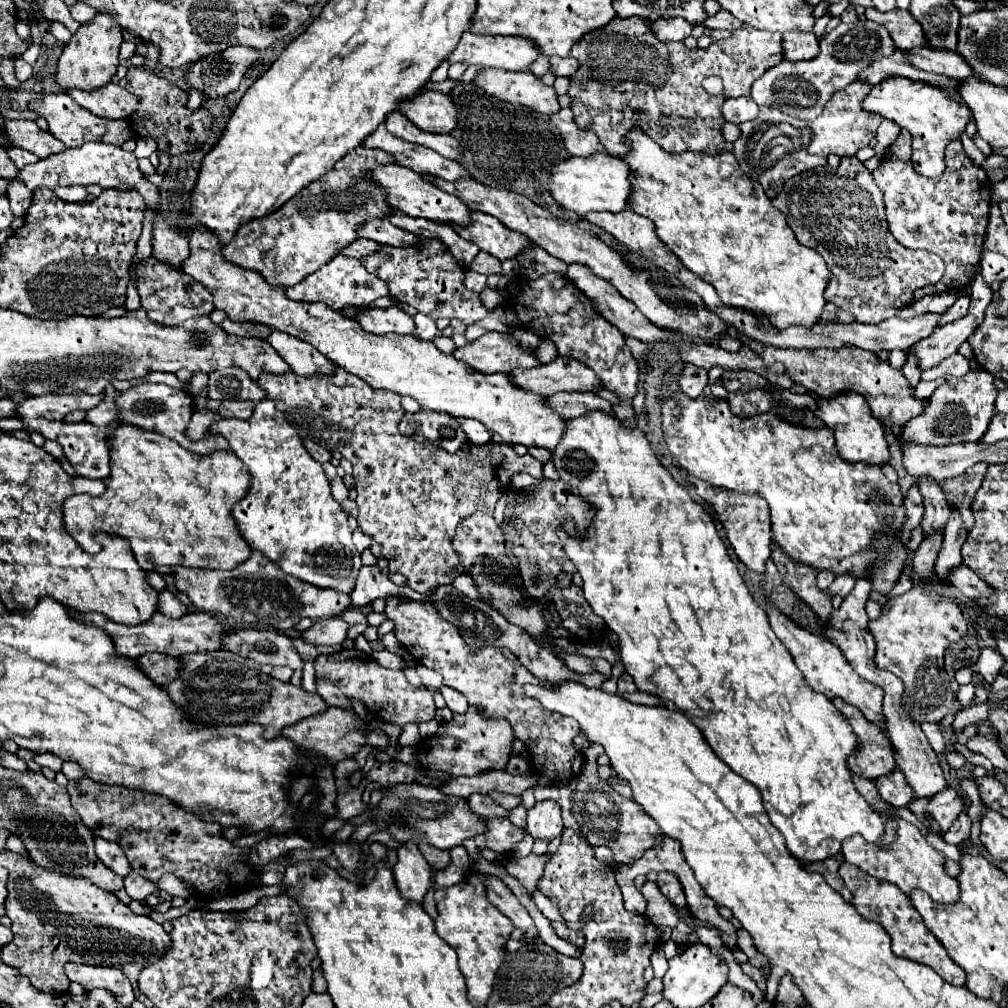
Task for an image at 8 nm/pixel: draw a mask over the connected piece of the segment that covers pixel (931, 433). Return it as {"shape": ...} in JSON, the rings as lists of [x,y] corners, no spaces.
{"shape":[[[976,369],[966,373],[964,377],[948,377],[948,381],[934,391],[934,395],[926,403],[926,411],[920,417],[914,417],[906,423],[902,431],[904,441],[922,443],[922,445],[952,445],[966,441],[980,441],[990,425],[990,417],[994,417],[994,401],[996,401],[994,377]]]}

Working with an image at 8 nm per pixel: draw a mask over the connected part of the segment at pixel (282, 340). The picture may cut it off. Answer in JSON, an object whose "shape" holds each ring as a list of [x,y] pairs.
{"shape":[[[272,331],[268,343],[282,355],[282,359],[294,369],[298,375],[330,375],[334,373],[334,361],[314,349],[310,343],[304,343],[286,333]]]}

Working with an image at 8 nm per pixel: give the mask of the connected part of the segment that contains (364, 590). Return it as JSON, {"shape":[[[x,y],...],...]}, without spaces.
{"shape":[[[378,565],[372,567],[362,567],[354,585],[354,591],[350,593],[352,605],[354,607],[366,607],[378,597],[388,597],[388,595],[404,595],[412,600],[428,603],[430,596],[420,594],[410,587],[396,587],[380,569]]]}

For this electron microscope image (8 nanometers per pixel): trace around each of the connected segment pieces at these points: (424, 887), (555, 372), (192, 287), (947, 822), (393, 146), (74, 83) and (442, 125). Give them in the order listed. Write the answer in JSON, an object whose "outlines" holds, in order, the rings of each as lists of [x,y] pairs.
{"outlines":[[[[402,845],[398,849],[398,863],[394,865],[392,873],[396,887],[404,899],[416,903],[424,901],[424,895],[430,889],[432,869],[416,847],[408,849],[406,845]]],[[[558,357],[548,365],[532,369],[514,369],[512,381],[538,395],[554,395],[558,391],[590,391],[596,393],[602,389],[602,381],[572,357]]],[[[148,257],[138,265],[138,293],[142,299],[142,307],[148,311],[148,317],[160,325],[180,325],[186,319],[210,315],[214,311],[210,291],[204,285],[198,285],[186,273],[174,271],[170,265],[160,263],[154,257]]],[[[944,789],[942,793],[936,793],[932,799],[916,799],[908,807],[920,819],[922,825],[928,825],[926,815],[930,813],[934,823],[938,823],[940,833],[946,833],[958,817],[958,813],[962,813],[964,805],[964,795],[960,795],[956,789]]],[[[380,125],[372,135],[366,137],[362,147],[382,149],[382,151],[394,155],[402,167],[410,167],[418,173],[432,173],[436,177],[442,177],[444,181],[458,181],[458,177],[470,177],[470,173],[466,173],[460,163],[450,161],[450,159],[434,153],[432,149],[402,141],[402,139],[394,137],[392,133],[386,133],[384,125]]],[[[96,15],[96,19],[88,25],[82,25],[78,33],[72,35],[70,43],[64,47],[60,59],[58,59],[58,73],[56,73],[56,85],[62,91],[94,91],[102,85],[108,85],[112,77],[116,75],[118,67],[118,47],[122,43],[122,27],[114,21],[112,15]]],[[[425,90],[414,95],[400,105],[400,111],[422,131],[452,133],[458,127],[458,111],[452,97],[438,91]]]]}

